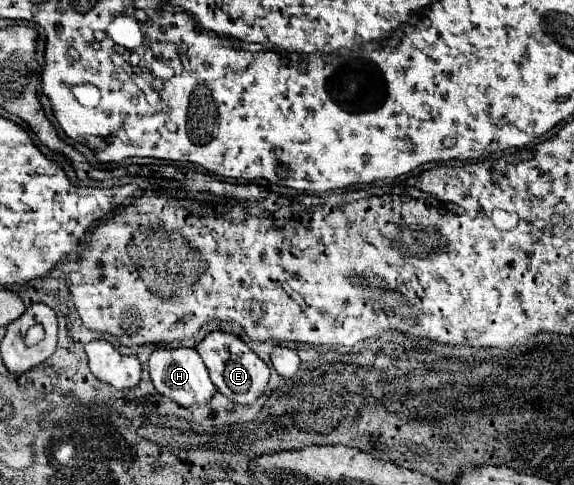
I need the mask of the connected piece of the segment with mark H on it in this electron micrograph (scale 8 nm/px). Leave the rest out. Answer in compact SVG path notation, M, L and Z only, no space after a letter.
M173 348L153 352L149 358L149 372L157 392L185 408L191 404L207 404L217 394L217 386L211 382L209 372L195 348Z

